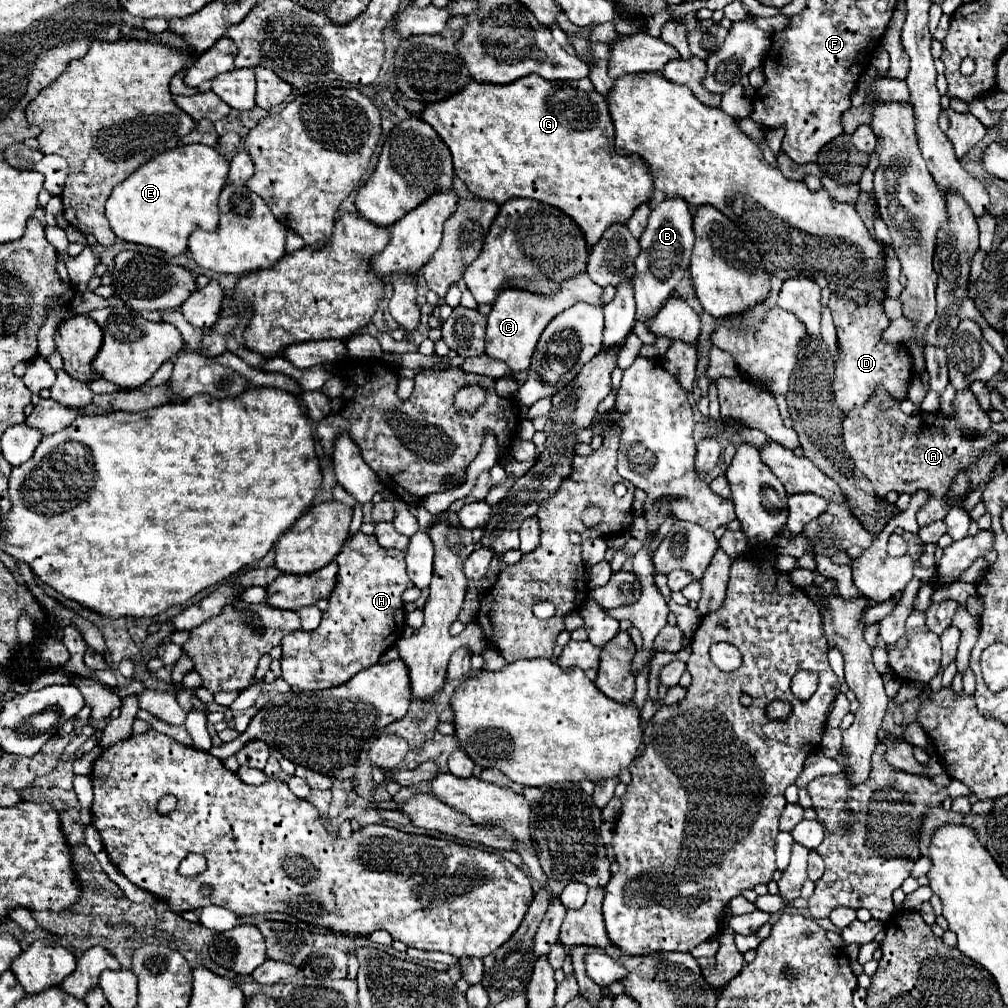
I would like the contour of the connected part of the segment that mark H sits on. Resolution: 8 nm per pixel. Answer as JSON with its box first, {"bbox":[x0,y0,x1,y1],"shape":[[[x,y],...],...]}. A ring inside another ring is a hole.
{"bbox":[282,531,414,691],"shape":[[[358,531],[344,543],[336,563],[338,581],[320,627],[314,631],[300,629],[282,639],[282,679],[300,691],[338,687],[360,669],[376,665],[380,655],[396,645],[406,625],[402,593],[414,583],[406,573],[402,551],[384,549],[374,535]]]}

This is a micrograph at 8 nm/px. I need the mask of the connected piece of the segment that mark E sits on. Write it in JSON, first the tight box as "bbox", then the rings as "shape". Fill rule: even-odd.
{"bbox":[106,145,228,255],"shape":[[[182,145],[170,153],[160,153],[112,189],[106,201],[110,227],[122,241],[148,245],[168,255],[182,255],[188,249],[192,231],[218,229],[218,195],[226,185],[228,169],[226,157],[208,145]]]}

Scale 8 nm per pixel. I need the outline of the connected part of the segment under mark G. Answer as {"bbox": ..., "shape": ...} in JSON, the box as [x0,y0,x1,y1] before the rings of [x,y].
{"bbox":[420,75,654,247],"shape":[[[526,75],[508,85],[478,83],[470,79],[462,93],[436,103],[426,103],[420,119],[434,127],[434,131],[448,145],[454,155],[454,171],[468,185],[468,189],[498,205],[514,197],[528,197],[554,205],[568,213],[578,227],[582,227],[588,247],[612,223],[626,223],[634,209],[650,201],[654,189],[646,165],[638,155],[620,155],[614,149],[614,123],[608,111],[608,101],[602,97],[588,77],[578,81],[546,81],[538,75]]]}

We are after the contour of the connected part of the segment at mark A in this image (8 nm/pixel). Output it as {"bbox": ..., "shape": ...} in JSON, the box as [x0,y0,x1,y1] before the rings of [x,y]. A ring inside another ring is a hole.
{"bbox":[844,389,1005,527],"shape":[[[878,389],[878,393],[874,393],[870,399],[870,405],[854,409],[854,413],[844,417],[846,451],[856,469],[860,469],[872,481],[876,497],[884,497],[888,491],[912,495],[918,489],[928,489],[932,493],[930,501],[916,513],[920,527],[946,517],[946,503],[942,501],[942,495],[946,495],[946,485],[950,485],[954,473],[958,473],[958,469],[962,469],[962,465],[966,465],[966,461],[970,461],[978,449],[986,449],[990,441],[1001,441],[1005,437],[988,431],[988,413],[978,407],[972,391],[956,393],[954,405],[958,409],[956,417],[946,417],[942,413],[904,415],[898,409],[898,401]],[[964,427],[978,433],[968,435],[964,433]]]}

